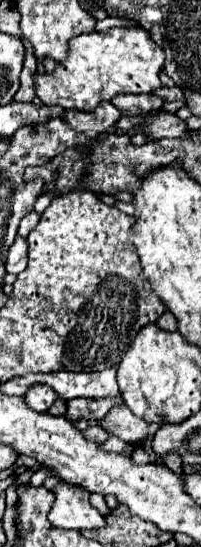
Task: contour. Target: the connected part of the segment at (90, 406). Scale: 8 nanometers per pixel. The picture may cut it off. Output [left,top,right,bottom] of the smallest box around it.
[66,394,122,422]

